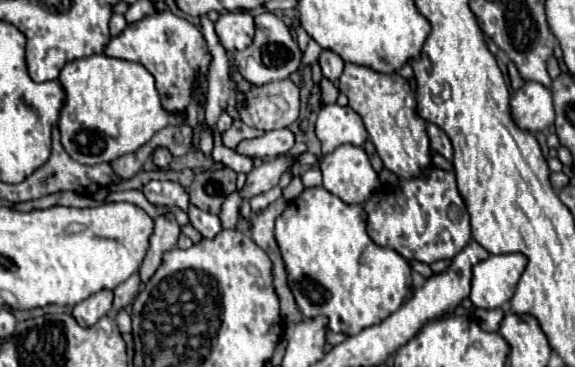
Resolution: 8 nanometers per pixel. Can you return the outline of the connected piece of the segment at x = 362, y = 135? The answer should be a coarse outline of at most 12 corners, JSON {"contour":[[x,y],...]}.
{"contour":[[320,109],[316,137],[326,155],[344,143],[362,147],[368,131],[356,111]]}

